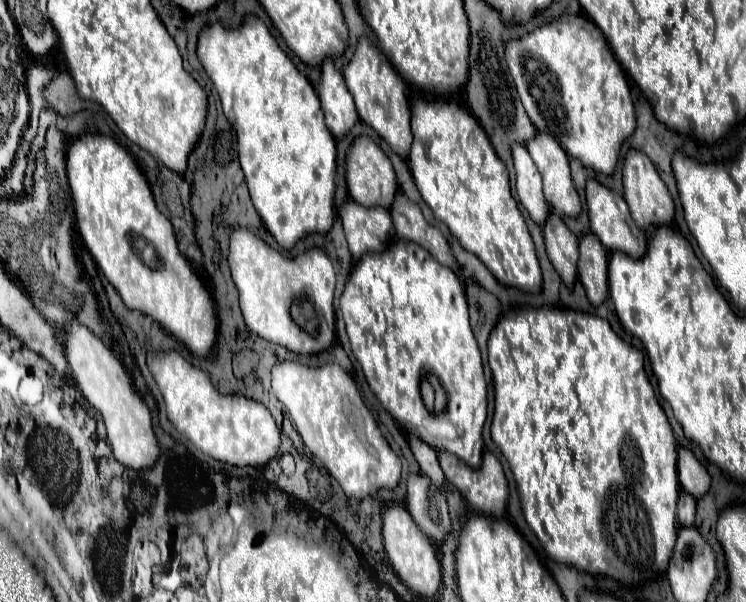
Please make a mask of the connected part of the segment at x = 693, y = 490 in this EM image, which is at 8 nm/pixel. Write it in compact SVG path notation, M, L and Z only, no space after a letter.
M679 449L679 459L677 459L677 471L679 471L679 483L683 491L689 491L695 499L703 497L709 491L711 477L707 469L695 459L695 455L689 449Z

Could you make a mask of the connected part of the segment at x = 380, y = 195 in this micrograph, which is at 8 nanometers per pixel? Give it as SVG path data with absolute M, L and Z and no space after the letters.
M371 137L355 139L355 143L349 149L349 155L347 155L347 187L349 187L349 195L365 207L389 209L393 199L395 199L397 177L395 177L393 165L391 165L389 157L377 147L377 143Z

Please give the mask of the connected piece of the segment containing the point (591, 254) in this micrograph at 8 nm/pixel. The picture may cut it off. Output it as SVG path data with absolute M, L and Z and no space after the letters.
M593 233L579 241L579 279L595 307L607 299L607 251Z

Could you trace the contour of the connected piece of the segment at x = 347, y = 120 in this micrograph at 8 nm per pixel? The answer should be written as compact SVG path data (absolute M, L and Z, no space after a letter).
M329 57L321 65L321 83L317 87L317 93L329 131L335 139L341 139L357 123L357 111L353 95L349 93L341 71L335 69Z

